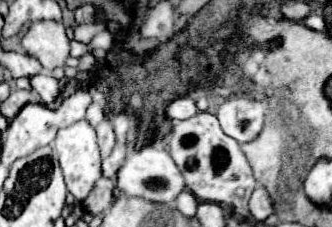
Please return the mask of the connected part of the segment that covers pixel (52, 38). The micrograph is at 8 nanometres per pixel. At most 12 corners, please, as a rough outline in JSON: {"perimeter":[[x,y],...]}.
{"perimeter":[[39,20],[23,48],[47,72],[63,66],[69,38],[63,22]]}

